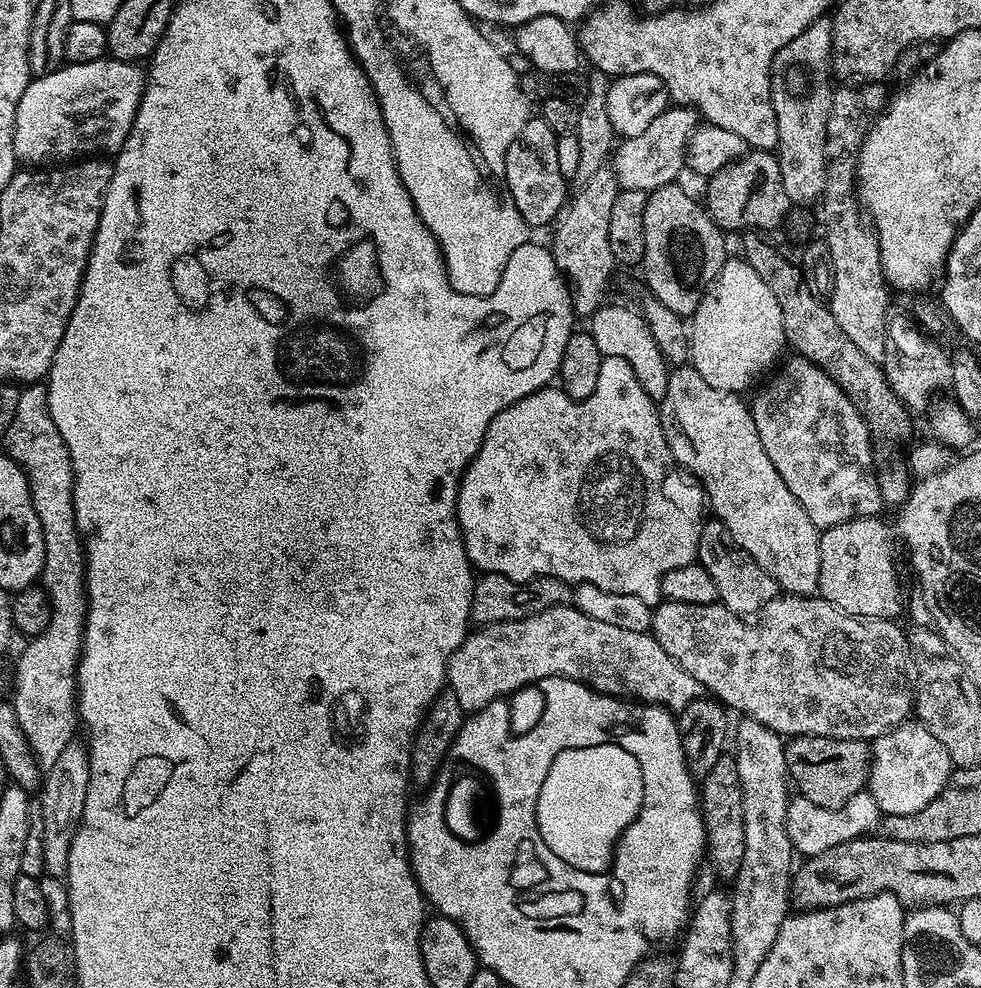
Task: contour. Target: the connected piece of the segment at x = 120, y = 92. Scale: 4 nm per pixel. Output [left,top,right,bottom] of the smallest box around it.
[14,58,146,166]

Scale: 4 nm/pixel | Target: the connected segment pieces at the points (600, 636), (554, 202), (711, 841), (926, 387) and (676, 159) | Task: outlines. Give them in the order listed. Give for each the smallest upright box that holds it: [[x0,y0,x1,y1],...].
[[447,604,701,714],[504,118,570,230],[698,754,746,882],[882,311,952,413],[610,106,698,193]]

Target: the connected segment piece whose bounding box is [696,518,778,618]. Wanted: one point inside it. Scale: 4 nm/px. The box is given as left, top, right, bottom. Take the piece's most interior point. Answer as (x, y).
(742, 585)

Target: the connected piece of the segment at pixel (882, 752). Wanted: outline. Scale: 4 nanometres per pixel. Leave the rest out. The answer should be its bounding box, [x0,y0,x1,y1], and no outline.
[867,721,954,815]

